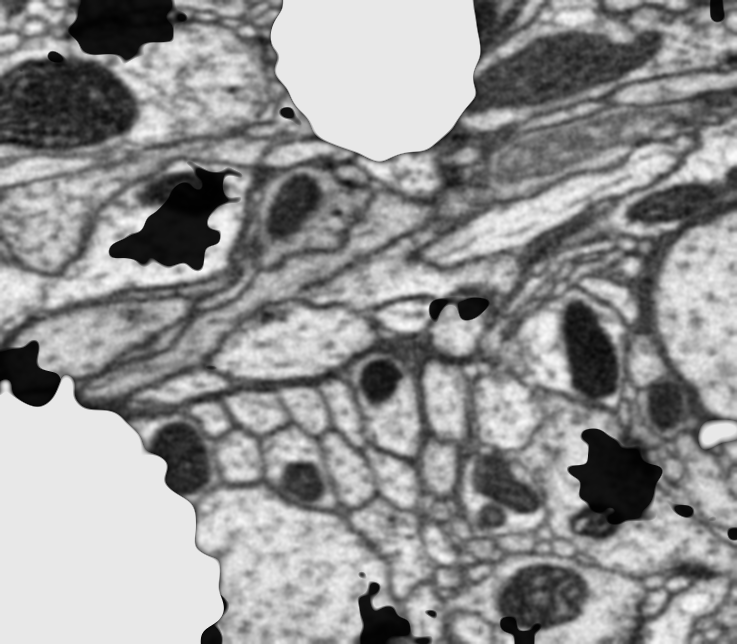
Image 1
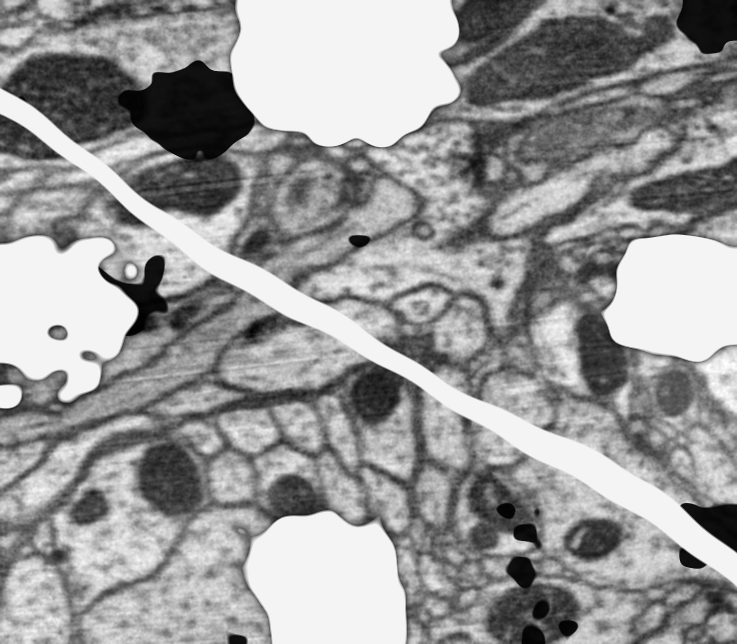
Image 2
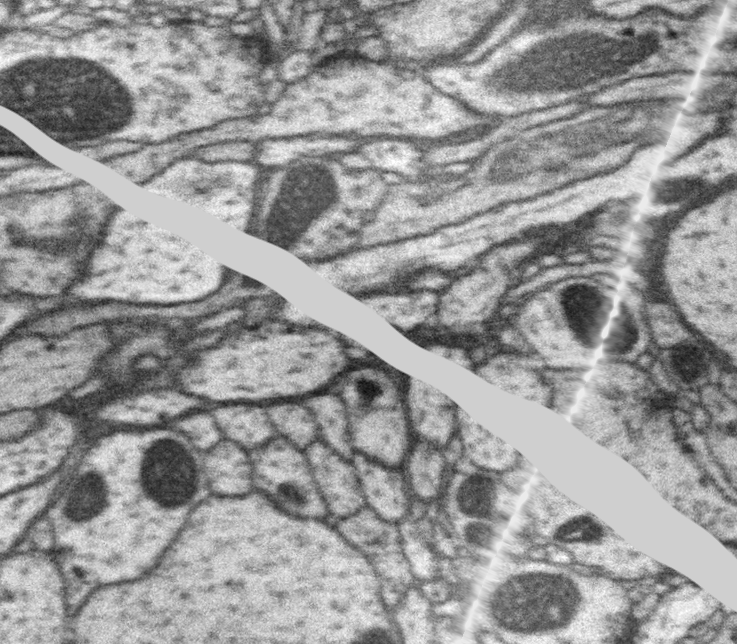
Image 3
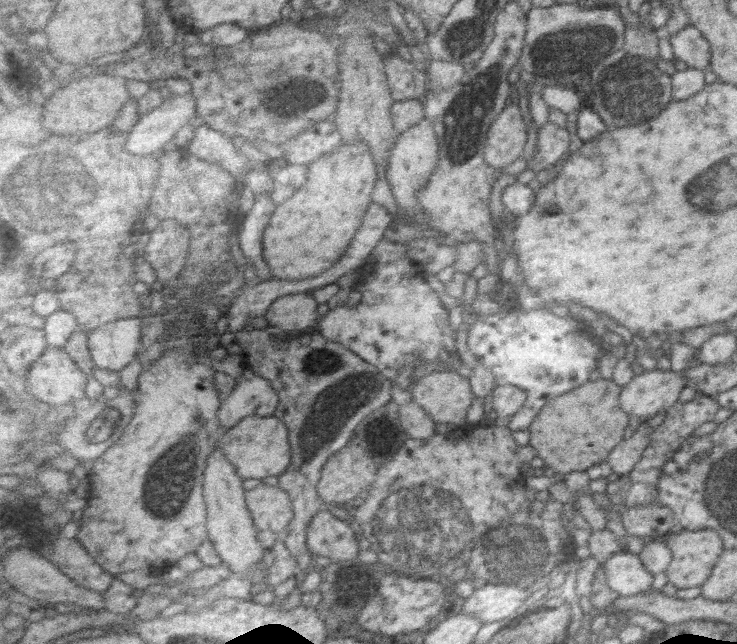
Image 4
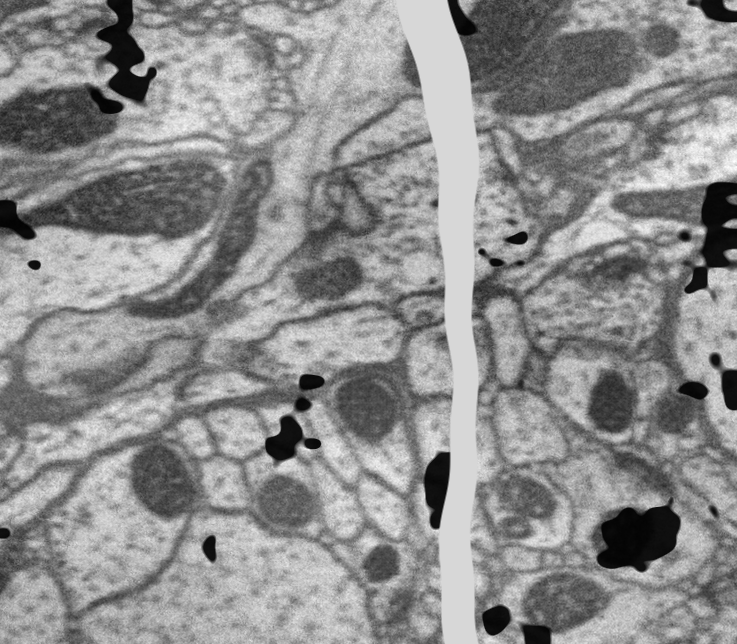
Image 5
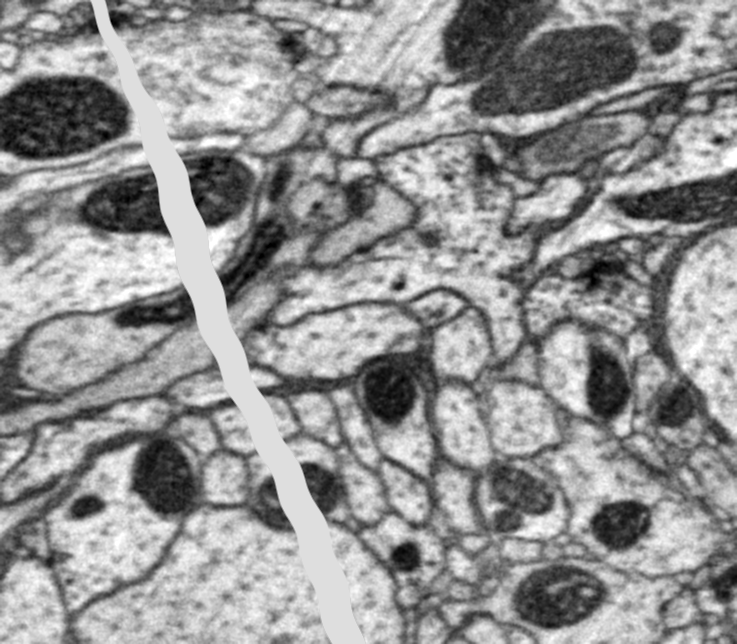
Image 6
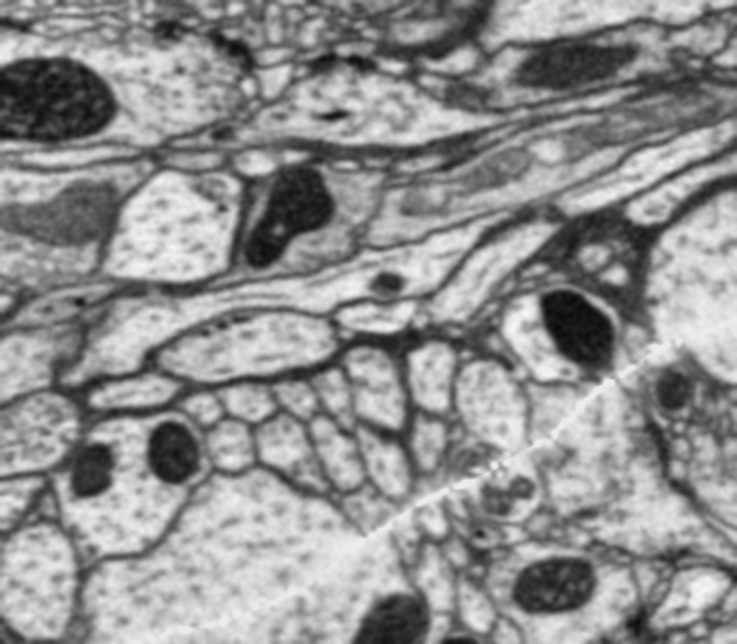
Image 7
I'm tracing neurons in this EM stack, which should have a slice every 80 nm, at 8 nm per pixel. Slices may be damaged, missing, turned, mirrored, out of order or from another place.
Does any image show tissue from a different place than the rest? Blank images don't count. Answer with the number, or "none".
4

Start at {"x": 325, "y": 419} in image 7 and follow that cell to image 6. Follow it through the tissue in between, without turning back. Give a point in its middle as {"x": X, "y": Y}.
{"x": 366, "y": 501}

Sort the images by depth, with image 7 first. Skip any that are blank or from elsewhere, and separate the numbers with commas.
7, 3, 1, 2, 6, 5

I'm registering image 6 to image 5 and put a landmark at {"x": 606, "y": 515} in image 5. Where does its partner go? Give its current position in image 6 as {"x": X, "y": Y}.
{"x": 606, "y": 510}

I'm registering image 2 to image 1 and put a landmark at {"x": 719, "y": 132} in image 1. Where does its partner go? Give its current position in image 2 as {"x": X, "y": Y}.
{"x": 727, "y": 120}

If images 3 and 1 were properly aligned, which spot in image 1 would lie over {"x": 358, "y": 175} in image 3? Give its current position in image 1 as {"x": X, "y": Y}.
{"x": 353, "y": 180}

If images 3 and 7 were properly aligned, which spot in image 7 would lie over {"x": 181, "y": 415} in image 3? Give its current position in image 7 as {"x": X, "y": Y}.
{"x": 184, "y": 399}

